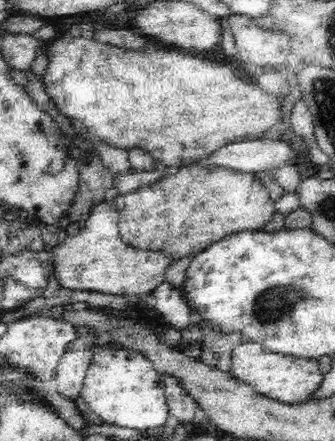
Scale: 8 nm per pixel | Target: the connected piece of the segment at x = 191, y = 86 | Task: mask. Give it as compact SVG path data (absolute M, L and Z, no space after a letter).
M89 35L61 37L49 53L47 67L47 93L57 101L67 117L81 119L85 129L105 141L109 147L141 149L151 153L155 161L167 163L167 167L183 167L209 159L219 149L241 143L247 139L261 139L273 127L283 127L283 99L269 95L253 79L243 79L239 65L209 61L199 55L185 55L185 51L169 51L161 45L151 45L143 51L115 47L109 43L97 43Z

